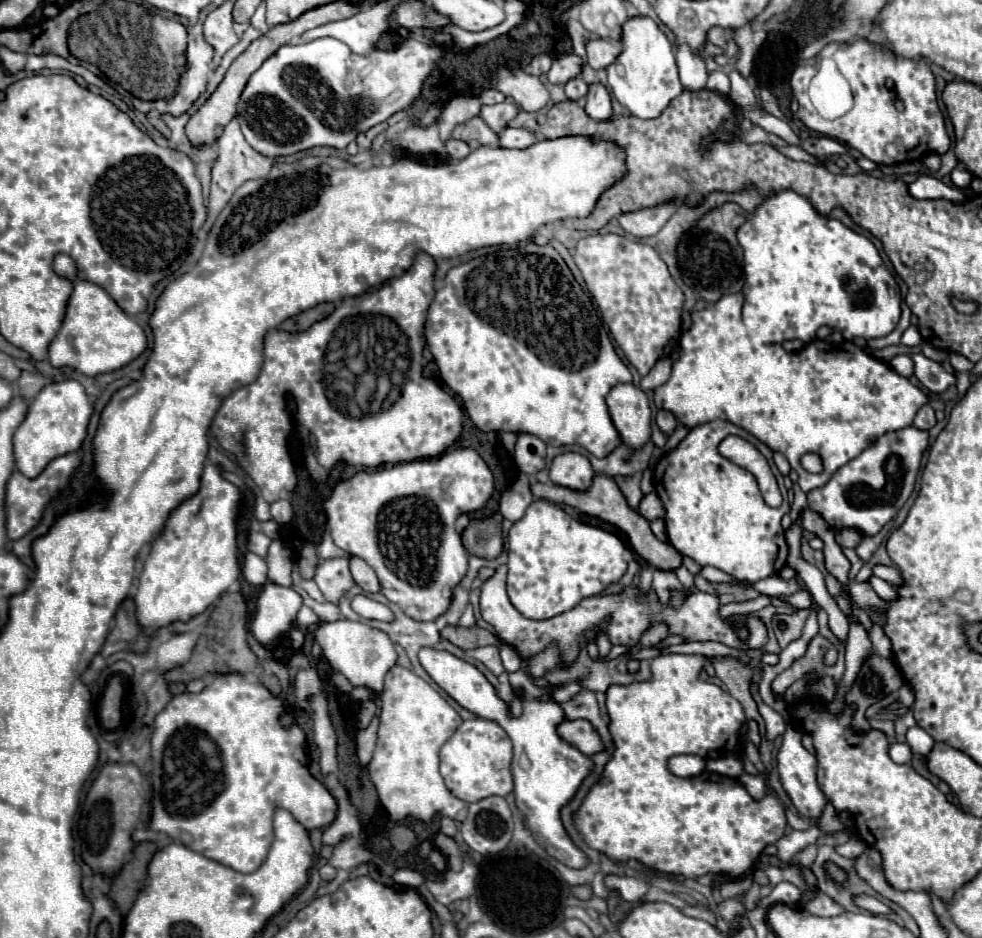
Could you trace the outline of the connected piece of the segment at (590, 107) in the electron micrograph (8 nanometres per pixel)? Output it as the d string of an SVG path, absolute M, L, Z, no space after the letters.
M591 85L589 87L585 111L595 121L611 121L613 119L611 97L609 97L609 91L603 85Z

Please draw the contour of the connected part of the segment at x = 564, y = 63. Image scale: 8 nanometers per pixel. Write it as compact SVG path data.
M565 53L558 55L553 60L553 67L547 73L547 79L555 85L565 85L567 81L575 79L581 75L583 61L575 53Z

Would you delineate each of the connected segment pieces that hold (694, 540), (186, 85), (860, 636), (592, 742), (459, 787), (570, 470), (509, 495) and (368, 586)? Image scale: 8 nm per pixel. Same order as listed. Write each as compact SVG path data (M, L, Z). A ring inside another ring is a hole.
M715 419L693 427L679 447L657 463L653 471L653 487L665 507L667 541L681 555L691 557L701 567L711 565L745 583L753 583L777 575L785 567L787 543L783 537L781 517L789 511L789 501L783 487L783 475L773 467L785 499L777 509L765 505L755 477L717 451L719 443L729 435L749 441L761 451L767 463L773 463L773 451L759 439L733 423Z
M205 17L199 19L195 27L189 27L189 47L187 47L187 69L181 75L181 85L175 89L175 95L169 99L159 101L142 101L133 98L133 106L143 112L159 111L159 113L171 113L171 115L183 115L197 97L207 87L207 75L211 71L211 59L213 59L213 47L205 41L201 27Z
M849 621L849 635L845 641L845 675L839 683L839 693L835 697L835 701L829 703L829 709L839 713L843 709L843 695L849 691L849 687L853 685L863 659L871 653L873 645L869 641L867 629L859 623L859 621Z
M577 719L577 721L567 721L567 723L561 723L559 725L559 735L571 743L573 747L577 747L583 755L591 757L599 751L605 749L597 729L591 725L591 723L585 723L583 719Z
M471 719L463 721L459 729L453 733L453 737L443 745L441 749L441 775L449 787L449 791L465 799L469 803L497 795L497 789L513 787L511 777L511 755L513 745L507 737L507 733L495 723L487 719Z
M563 453L557 455L551 463L551 481L559 487L567 487L573 491L585 491L593 481L593 467L587 457L579 453Z
M525 473L519 475L515 485L507 489L499 501L499 511L509 521L519 521L525 515L525 509L531 505L533 495L529 489L529 477Z
M351 557L349 565L351 565L351 575L353 575L355 583L359 587L363 587L365 593L377 593L379 591L379 579L377 579L375 571L363 559Z

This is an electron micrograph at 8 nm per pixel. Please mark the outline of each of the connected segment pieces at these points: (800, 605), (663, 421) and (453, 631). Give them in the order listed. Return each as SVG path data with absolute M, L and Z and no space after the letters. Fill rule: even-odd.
M803 587L797 593L793 593L793 595L781 595L779 599L785 601L787 605L791 605L793 609L809 609L811 607L811 595Z
M659 411L657 417L655 417L655 423L657 423L657 427L659 427L665 435L671 435L671 433L675 431L675 427L677 427L677 419L675 419L669 411Z
M445 627L441 631L441 637L451 641L459 649L477 649L477 647L485 647L485 645L493 643L493 635L481 627L469 627L469 629Z

